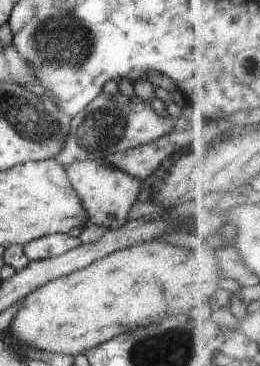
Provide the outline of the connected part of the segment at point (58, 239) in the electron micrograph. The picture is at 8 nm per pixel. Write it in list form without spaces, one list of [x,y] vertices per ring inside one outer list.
[[[56,233],[32,240],[24,245],[24,252],[29,260],[48,259],[62,256],[82,245],[79,237],[72,237],[68,233]]]

